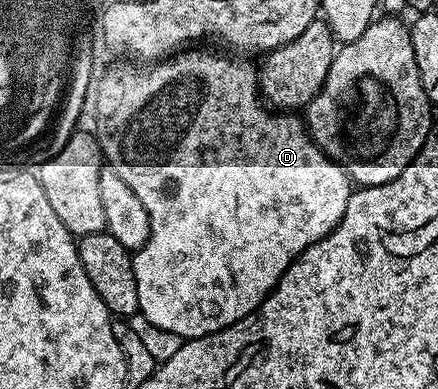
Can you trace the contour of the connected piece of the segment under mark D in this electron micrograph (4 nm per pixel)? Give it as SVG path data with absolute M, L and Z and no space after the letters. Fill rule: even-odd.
M191 46L182 52L175 53L174 56L168 56L158 62L148 63L146 66L131 66L135 68L115 68L112 72L107 72L103 77L98 77L97 87L93 92L93 104L95 100L95 125L93 131L99 138L99 148L103 151L106 163L113 169L117 170L117 174L121 174L121 178L125 178L125 186L129 186L129 190L133 190L133 194L137 194L137 198L141 198L141 206L145 206L147 217L149 218L149 238L143 243L143 247L138 249L132 255L131 261L133 262L133 274L137 278L137 302L139 303L139 316L142 319L147 319L149 323L155 328L160 328L163 332L172 332L173 335L179 336L178 338L194 338L196 336L208 336L210 332L220 332L222 328L228 328L230 324L235 324L242 316L247 316L254 310L254 308L261 303L261 301L275 289L275 284L282 278L283 272L296 258L303 253L306 248L311 244L316 244L318 240L326 240L327 236L336 228L341 222L341 218L345 214L345 206L349 202L351 193L353 191L353 181L347 175L347 171L339 164L335 164L328 158L327 155L317 147L314 140L311 138L311 133L307 131L307 125L302 119L299 120L298 115L284 114L279 110L268 110L265 107L264 101L261 99L259 91L259 74L256 65L250 64L250 59L247 58L232 58L227 54L220 54L215 50L208 50L206 47ZM199 268L203 272L211 272L216 268L219 271L219 276L224 280L227 285L224 286L220 292L215 292L215 288L211 284L199 284Z

